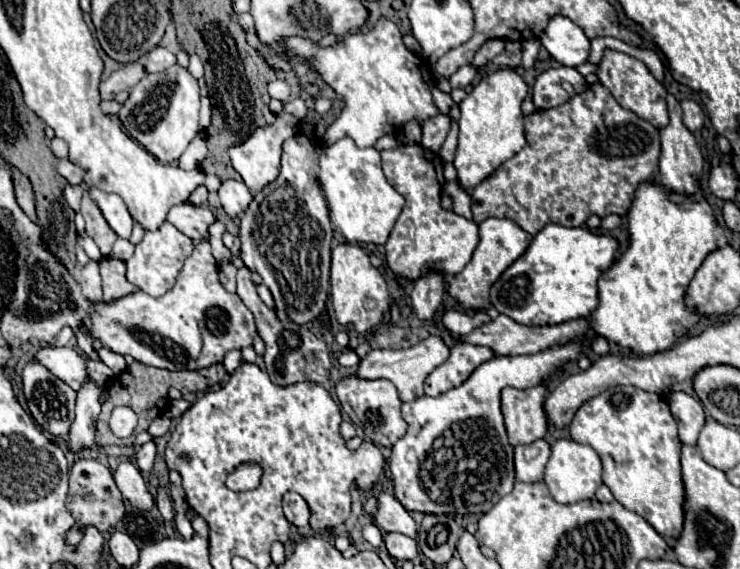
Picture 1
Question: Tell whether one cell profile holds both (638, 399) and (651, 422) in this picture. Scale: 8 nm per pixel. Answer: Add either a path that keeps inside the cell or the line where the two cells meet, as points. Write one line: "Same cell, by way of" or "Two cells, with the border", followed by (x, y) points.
Same cell, by way of (638, 413)

